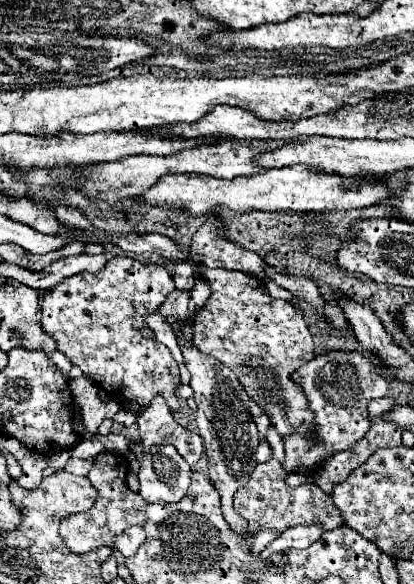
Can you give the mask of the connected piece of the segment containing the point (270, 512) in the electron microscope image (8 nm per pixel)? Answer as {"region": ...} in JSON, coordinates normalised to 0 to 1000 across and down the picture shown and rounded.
{"region":[[[664,786],[626,793],[611,803],[597,830],[582,834],[563,851],[563,872],[601,896],[592,923],[606,926],[601,943],[616,950],[626,950],[659,923],[669,923],[698,902],[780,899],[780,906],[795,909],[829,899],[824,882],[814,878],[814,868],[804,865],[804,854],[790,844],[780,844],[761,827],[737,827],[708,837],[684,824],[688,813],[693,810]]]}

